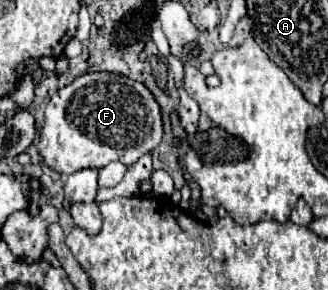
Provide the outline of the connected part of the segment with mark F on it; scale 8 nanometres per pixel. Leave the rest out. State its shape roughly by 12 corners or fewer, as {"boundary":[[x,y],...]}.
{"boundary":[[87,72],[51,96],[41,158],[69,176],[161,144],[145,84]]}

